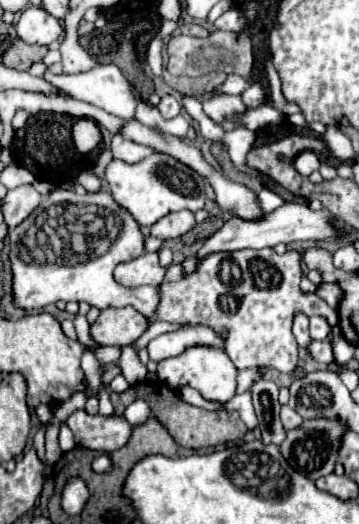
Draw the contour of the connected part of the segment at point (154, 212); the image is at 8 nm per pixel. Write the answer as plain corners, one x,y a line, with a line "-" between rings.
155,151
153,155
133,165
121,159
111,159
111,163
105,167
103,177
117,205
127,209
141,227
151,227
173,211
189,209
195,213
205,207
205,179
167,153

